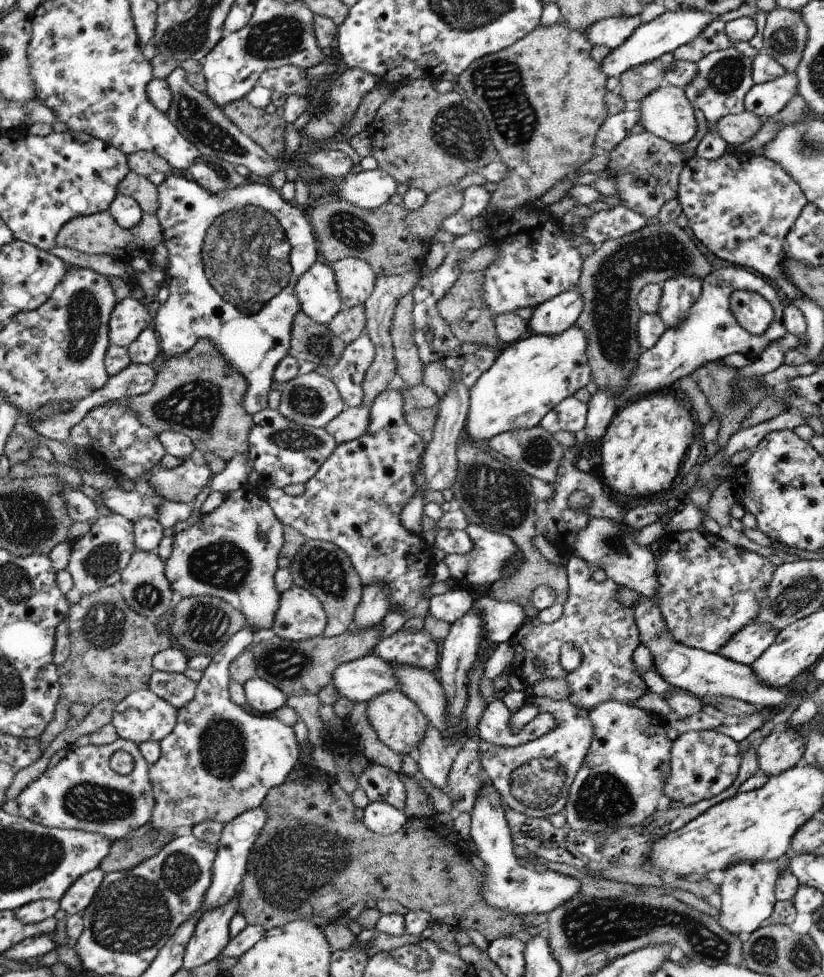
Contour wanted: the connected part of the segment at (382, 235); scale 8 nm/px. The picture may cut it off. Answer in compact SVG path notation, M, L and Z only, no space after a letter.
M452 184L430 193L424 206L416 211L390 202L378 209L366 210L333 197L311 204L308 211L319 239L322 260L331 264L346 257L356 257L369 263L377 276L382 276L420 269L424 264L423 253L434 234L442 230L443 220L456 214L462 205L463 190L458 184Z

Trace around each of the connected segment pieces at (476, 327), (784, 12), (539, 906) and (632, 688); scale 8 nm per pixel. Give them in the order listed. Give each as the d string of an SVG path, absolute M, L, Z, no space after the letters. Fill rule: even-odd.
M483 271L464 272L452 288L438 301L440 316L450 325L451 331L461 343L474 342L498 351L501 340L495 332L495 316L483 301Z
M776 7L767 13L762 52L774 57L786 71L796 71L805 47L807 30L798 11Z
M490 780L484 783L471 808L471 838L478 856L487 866L483 876L483 899L493 907L506 909L513 918L529 912L552 913L576 894L580 895L583 882L555 871L538 872L532 866L522 867L516 861L510 824L507 822L503 796Z
M572 556L568 558L565 574L568 579L568 594L563 604L562 614L553 623L540 622L536 617L526 617L520 630L508 641L514 649L512 672L524 680L527 688L529 683L538 683L543 678L566 678L571 695L568 700L576 706L584 707L588 712L601 702L617 700L624 704L634 705L633 702L648 692L647 684L637 673L632 660L634 650L640 646L639 630L635 621L632 607L624 607L618 601L618 590L621 586L612 578L602 582L594 580L592 566L583 558ZM575 644L582 653L581 663L573 671L562 670L559 652L563 645ZM532 661L543 663L543 669L535 669Z

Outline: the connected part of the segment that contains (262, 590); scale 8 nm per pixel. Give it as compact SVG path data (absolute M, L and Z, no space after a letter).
M248 484L246 488L242 485L239 489L235 491L230 491L224 495L222 504L218 506L216 510L209 513L202 513L199 521L196 524L192 524L186 530L180 530L172 538L173 549L170 553L170 558L167 559L167 579L172 585L172 590L175 590L182 596L183 599L188 597L218 597L226 602L229 602L236 610L239 610L246 617L246 625L253 626L257 632L262 629L271 628L275 622L275 614L278 612L279 608L279 598L280 592L276 590L275 587L275 574L278 569L279 552L281 546L283 545L283 523L279 521L278 516L274 516L275 511L273 510L271 503L266 502L260 494L256 494L256 490L248 490Z

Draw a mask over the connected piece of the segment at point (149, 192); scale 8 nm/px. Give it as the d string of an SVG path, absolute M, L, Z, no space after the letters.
M129 172L127 178L120 184L118 194L128 195L142 206L144 213L154 213L159 207L157 186L147 177Z

